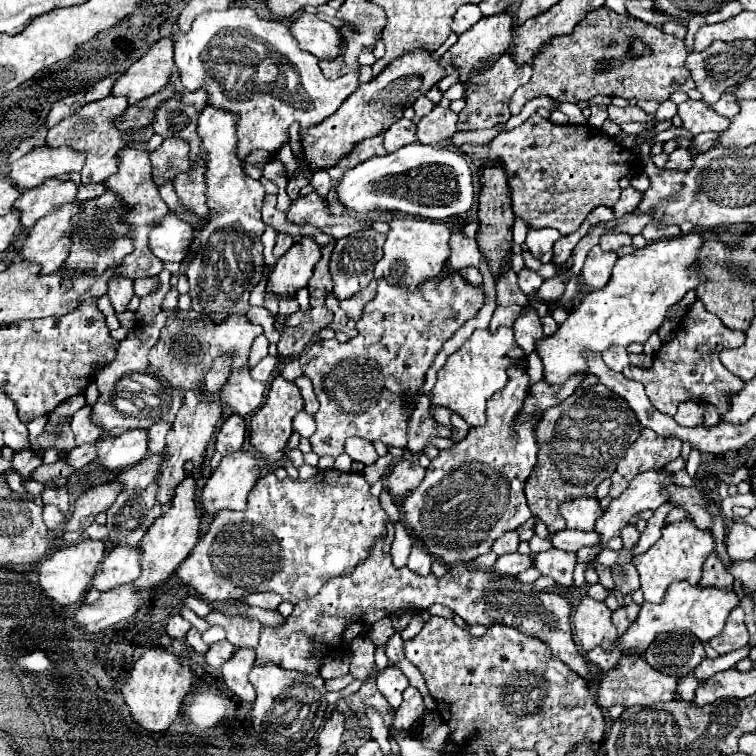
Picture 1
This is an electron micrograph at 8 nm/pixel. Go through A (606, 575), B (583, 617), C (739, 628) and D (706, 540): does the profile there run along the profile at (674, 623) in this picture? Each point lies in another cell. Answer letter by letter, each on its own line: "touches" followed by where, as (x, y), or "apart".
A: apart
B: touches (608, 639)
C: touches (724, 624)
D: touches (666, 590)

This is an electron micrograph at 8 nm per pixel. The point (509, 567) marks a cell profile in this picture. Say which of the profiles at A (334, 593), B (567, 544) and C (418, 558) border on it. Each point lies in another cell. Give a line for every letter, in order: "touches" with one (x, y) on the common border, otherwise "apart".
A: touches (503, 573)
B: apart
C: apart

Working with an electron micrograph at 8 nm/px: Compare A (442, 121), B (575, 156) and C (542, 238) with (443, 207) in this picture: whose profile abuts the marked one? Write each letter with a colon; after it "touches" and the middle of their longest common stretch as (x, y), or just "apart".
A: touches (431, 144)
B: touches (466, 156)
C: apart

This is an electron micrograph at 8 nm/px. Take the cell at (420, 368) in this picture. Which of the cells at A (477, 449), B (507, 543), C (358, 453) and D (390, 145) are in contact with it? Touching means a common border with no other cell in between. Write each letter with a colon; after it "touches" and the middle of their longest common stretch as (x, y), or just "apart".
A: apart
B: apart
C: touches (358, 437)
D: apart

